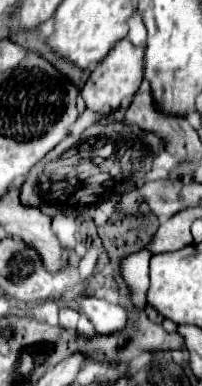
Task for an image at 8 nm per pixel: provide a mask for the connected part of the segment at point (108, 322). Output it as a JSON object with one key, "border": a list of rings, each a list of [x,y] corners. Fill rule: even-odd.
{"border":[[[89,296],[83,298],[79,306],[81,312],[93,322],[99,334],[115,334],[127,326],[127,312],[117,304]]]}

